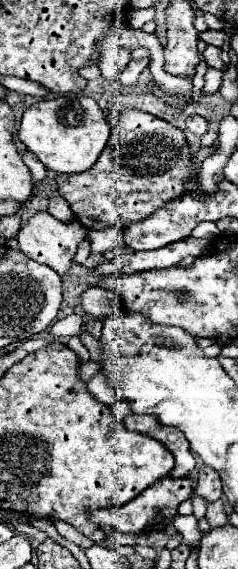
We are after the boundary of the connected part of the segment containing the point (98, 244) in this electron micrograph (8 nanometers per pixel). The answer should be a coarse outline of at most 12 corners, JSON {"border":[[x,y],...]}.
{"border":[[120,229],[88,231],[92,253],[106,253],[120,243]]}

